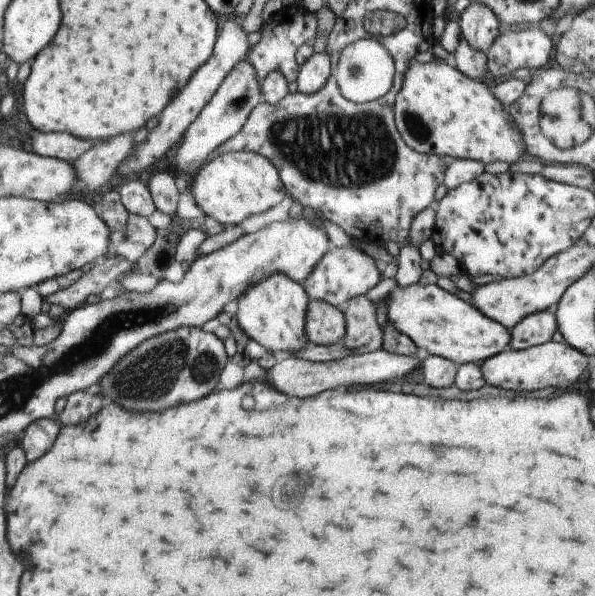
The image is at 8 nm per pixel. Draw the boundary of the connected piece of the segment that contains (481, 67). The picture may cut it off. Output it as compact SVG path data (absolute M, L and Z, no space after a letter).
M462 34L458 38L458 46L452 52L450 62L453 67L460 70L464 76L470 76L472 80L480 80L482 82L482 78L487 76L487 58L484 52L476 50L476 48L470 48L466 44L466 40L462 38Z

